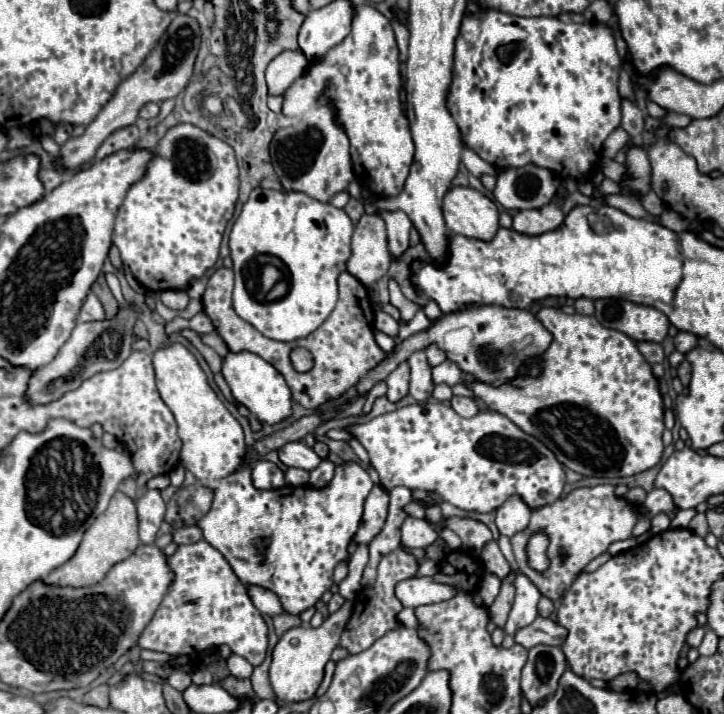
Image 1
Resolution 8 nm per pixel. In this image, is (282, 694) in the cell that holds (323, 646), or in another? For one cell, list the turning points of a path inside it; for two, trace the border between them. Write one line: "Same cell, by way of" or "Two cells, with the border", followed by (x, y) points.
Same cell, by way of (294, 667)

